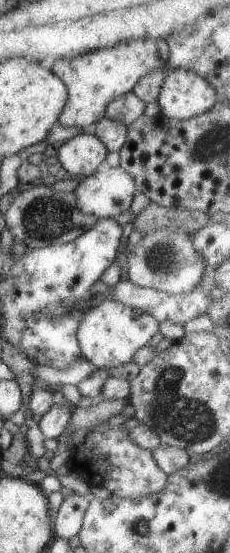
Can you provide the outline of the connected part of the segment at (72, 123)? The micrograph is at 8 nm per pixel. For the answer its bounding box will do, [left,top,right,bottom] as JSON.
[50,39,169,130]

